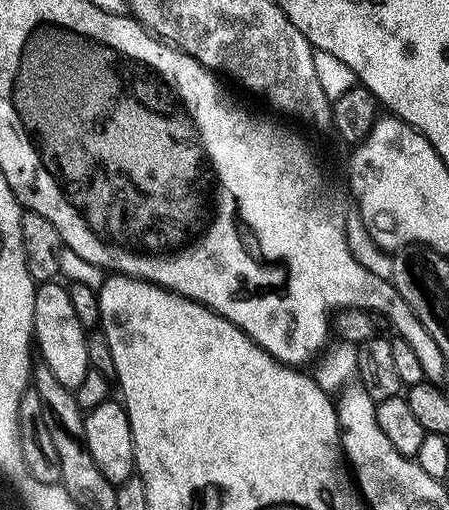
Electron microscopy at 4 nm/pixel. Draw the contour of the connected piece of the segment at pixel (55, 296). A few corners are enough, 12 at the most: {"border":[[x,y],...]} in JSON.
{"border":[[44,281],[31,302],[33,345],[66,389],[89,368],[87,334],[67,285]]}

